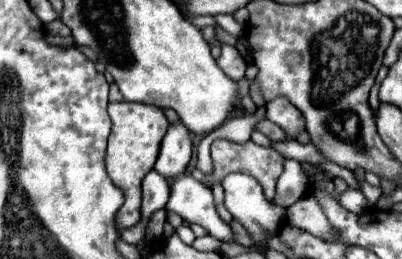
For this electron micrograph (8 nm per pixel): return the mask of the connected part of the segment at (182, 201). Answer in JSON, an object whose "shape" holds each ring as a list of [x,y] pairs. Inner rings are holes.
{"shape":[[[182,174],[172,180],[166,208],[180,214],[188,224],[204,226],[214,238],[222,242],[234,242],[230,226],[216,212],[212,190],[194,180],[190,174]]]}

